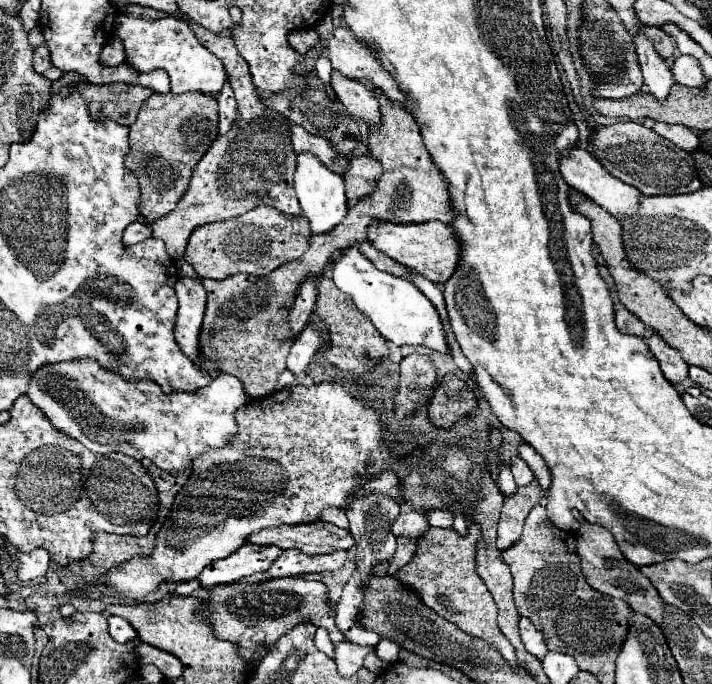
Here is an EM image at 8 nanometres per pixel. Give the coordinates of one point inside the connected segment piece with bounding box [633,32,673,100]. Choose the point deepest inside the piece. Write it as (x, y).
(657, 74)

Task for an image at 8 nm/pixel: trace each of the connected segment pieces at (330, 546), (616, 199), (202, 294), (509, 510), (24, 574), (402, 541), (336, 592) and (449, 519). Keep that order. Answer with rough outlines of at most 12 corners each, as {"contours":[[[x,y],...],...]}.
{"contours":[[[329,522],[277,526],[249,544],[327,554],[355,546],[349,530]],[[569,148],[559,170],[571,188],[623,220],[641,192],[589,152]],[[198,278],[175,284],[175,342],[193,362],[207,292]],[[533,480],[503,498],[499,550],[519,540],[523,522],[545,496]],[[43,548],[19,556],[17,578],[31,582],[49,570]],[[397,538],[395,556],[387,562],[393,576],[417,550],[417,540]],[[347,564],[337,572],[311,574],[305,578],[319,580],[329,590],[329,600],[339,602],[345,582],[353,574]],[[441,508],[427,510],[429,526],[451,528],[453,514]]]}

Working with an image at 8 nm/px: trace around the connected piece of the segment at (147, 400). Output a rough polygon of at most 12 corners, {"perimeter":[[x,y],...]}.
{"perimeter":[[93,358],[27,398],[95,454],[191,466],[235,436],[239,378],[163,394]]}

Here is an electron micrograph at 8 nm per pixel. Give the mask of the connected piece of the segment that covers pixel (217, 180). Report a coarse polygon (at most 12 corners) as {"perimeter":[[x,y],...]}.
{"perimeter":[[189,22],[225,66],[235,126],[151,224],[179,262],[195,228],[259,204],[299,214],[287,118],[229,34]]}

